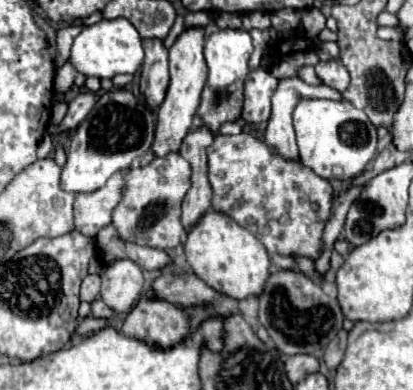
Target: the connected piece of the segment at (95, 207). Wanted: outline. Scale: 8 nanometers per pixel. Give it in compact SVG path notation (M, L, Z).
M126 171L114 173L106 185L94 193L78 193L74 203L74 227L86 237L96 237L96 233L112 223L112 209L124 197L124 177Z

